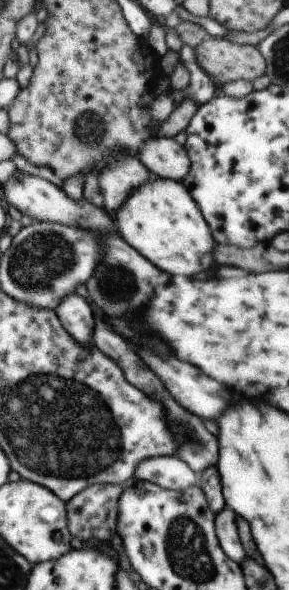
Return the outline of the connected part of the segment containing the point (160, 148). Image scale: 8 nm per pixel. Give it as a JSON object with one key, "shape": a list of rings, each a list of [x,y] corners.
{"shape":[[[151,136],[140,145],[135,157],[153,176],[160,179],[180,182],[190,169],[185,148],[171,137]]]}

